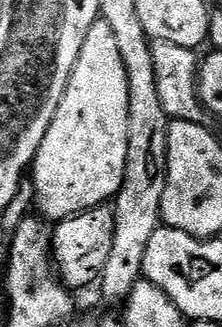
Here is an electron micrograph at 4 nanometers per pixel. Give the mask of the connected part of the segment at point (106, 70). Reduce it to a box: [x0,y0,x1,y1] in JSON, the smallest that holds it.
[30,18,127,221]

